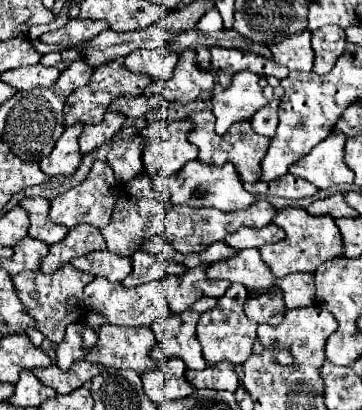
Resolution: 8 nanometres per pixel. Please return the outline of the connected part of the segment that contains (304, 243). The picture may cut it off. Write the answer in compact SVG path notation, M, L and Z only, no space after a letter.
M287 206L275 214L273 224L285 230L287 234L285 240L273 246L263 246L259 250L261 250L261 260L275 276L285 276L293 272L315 272L319 264L323 264L325 260L337 258L343 252L339 228L335 226L335 220L331 216L311 216L303 208Z

